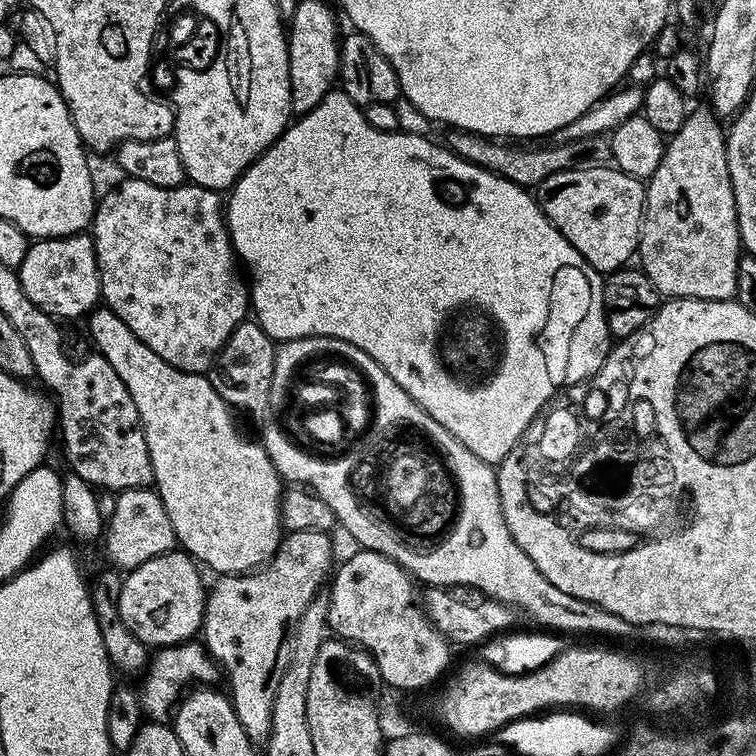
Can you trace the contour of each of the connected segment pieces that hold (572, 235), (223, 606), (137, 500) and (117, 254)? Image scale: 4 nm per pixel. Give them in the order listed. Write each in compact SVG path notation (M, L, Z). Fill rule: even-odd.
M573 166L564 172L555 172L543 182L535 185L536 202L544 212L544 217L560 231L562 238L582 254L584 263L593 272L607 274L625 267L628 260L637 255L640 247L640 224L644 221L645 185L615 166L594 168L591 166Z
M288 532L271 560L247 574L221 575L207 593L202 640L219 667L228 671L227 691L234 714L257 746L270 734L274 694L288 665L291 635L333 567L328 539L323 532Z
M131 488L116 496L114 512L103 529L103 542L104 552L112 563L109 565L116 570L131 570L142 566L142 562L150 562L150 558L158 558L158 554L173 551L177 538L158 493L152 488Z
M124 178L121 181L117 188L112 188L105 196L101 195L99 197L90 225L90 235L96 251L96 266L100 275L100 294L103 303L111 308L114 314L118 314L118 318L122 318L122 322L126 322L126 326L130 326L130 330L134 330L134 334L138 334L138 338L142 338L142 342L146 342L146 346L150 346L150 350L154 350L154 354L162 357L167 364L175 368L181 368L183 372L207 373L213 367L217 354L220 353L220 349L230 338L230 334L240 324L245 323L247 316L244 315L247 312L249 315L250 312L250 288L245 277L243 280L236 273L238 257L232 246L232 237L228 235L226 208L222 203L221 193L191 182L179 184L177 188L163 188L162 186L154 186L150 182L142 182L131 178Z

